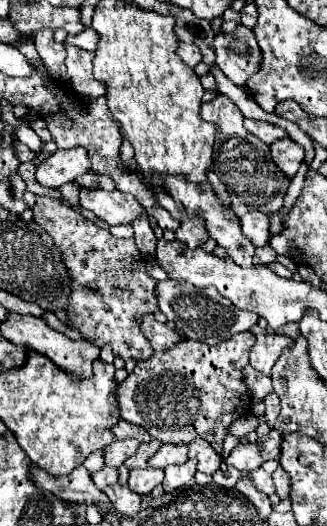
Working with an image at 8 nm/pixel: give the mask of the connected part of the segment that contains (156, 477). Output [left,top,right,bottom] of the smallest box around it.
[128,468,164,496]

